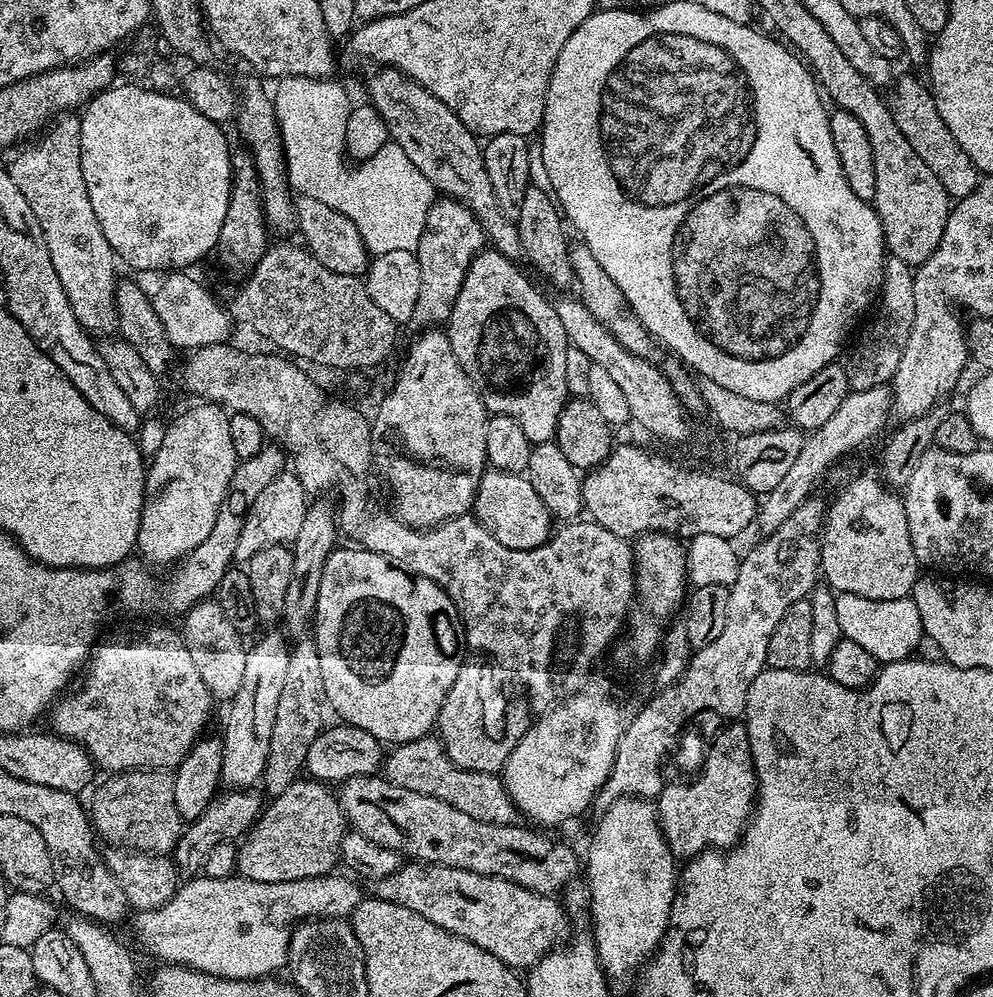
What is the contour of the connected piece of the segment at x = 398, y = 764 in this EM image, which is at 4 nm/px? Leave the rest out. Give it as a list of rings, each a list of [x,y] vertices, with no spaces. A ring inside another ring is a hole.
[[[435,735],[395,745],[391,751],[389,756],[387,753],[383,757],[382,775],[392,784],[438,798],[454,806],[454,810],[462,810],[462,814],[470,814],[470,818],[478,818],[487,824],[517,823],[518,811],[504,788],[503,779],[490,772],[463,772],[454,762],[450,762],[443,744]]]

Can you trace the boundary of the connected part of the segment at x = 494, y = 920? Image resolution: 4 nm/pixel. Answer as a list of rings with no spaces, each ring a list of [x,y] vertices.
[[[408,862],[388,876],[377,879],[374,886],[375,899],[394,902],[398,906],[406,906],[406,910],[414,910],[414,914],[422,914],[426,922],[434,922],[434,926],[450,934],[458,934],[474,942],[474,946],[482,946],[482,950],[494,954],[494,958],[498,958],[513,970],[531,969],[541,956],[551,952],[569,935],[568,916],[560,909],[556,898],[542,892],[531,892],[501,876],[474,874],[470,870],[441,864]]]

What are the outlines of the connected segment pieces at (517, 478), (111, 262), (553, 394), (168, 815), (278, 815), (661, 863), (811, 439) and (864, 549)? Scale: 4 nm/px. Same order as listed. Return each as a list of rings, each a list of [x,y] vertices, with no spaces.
[[[485,471],[474,493],[474,515],[488,533],[510,550],[542,546],[554,531],[554,517],[538,498],[534,486],[530,486],[527,475],[515,472]]]
[[[57,115],[51,121],[47,131],[21,143],[11,156],[12,161],[7,161],[6,164],[8,173],[10,178],[14,178],[14,186],[18,186],[22,198],[26,198],[26,206],[30,206],[30,214],[38,239],[48,251],[48,258],[56,272],[58,282],[62,284],[62,290],[70,302],[70,310],[74,310],[74,318],[78,318],[81,328],[89,334],[111,333],[116,328],[116,304],[113,292],[116,291],[118,283],[117,277],[114,278],[118,257],[116,251],[110,246],[110,242],[106,242],[106,234],[102,234],[102,228],[98,226],[98,220],[94,218],[94,210],[86,194],[86,184],[82,182],[79,115]]]
[[[498,251],[479,252],[468,267],[452,317],[446,321],[446,331],[462,370],[474,382],[489,413],[514,418],[532,445],[546,444],[555,437],[558,418],[570,399],[570,379],[566,376],[569,343],[553,301],[548,301],[516,267]]]
[[[133,770],[117,772],[96,788],[90,804],[90,824],[95,835],[120,850],[135,850],[141,854],[168,854],[180,841],[182,821],[174,806],[172,776],[164,770]]]
[[[298,778],[282,794],[271,797],[239,841],[235,871],[254,882],[290,882],[329,875],[341,855],[346,821],[333,789],[328,788],[321,781]]]
[[[621,796],[609,808],[603,809],[596,833],[588,844],[588,908],[592,911],[592,943],[609,981],[635,977],[638,969],[655,953],[664,941],[664,931],[672,913],[678,883],[678,860],[672,855],[660,829],[660,813],[651,799]]]
[[[887,387],[874,390],[862,390],[861,392],[849,391],[848,396],[838,406],[835,414],[825,422],[823,426],[811,429],[804,437],[802,450],[798,450],[798,458],[790,466],[790,471],[782,477],[782,482],[774,486],[774,490],[763,493],[756,509],[755,527],[761,533],[770,532],[770,526],[782,526],[798,506],[802,506],[804,500],[813,495],[816,483],[824,476],[824,471],[832,467],[842,459],[847,452],[863,446],[867,440],[872,440],[884,428],[888,420],[888,412],[893,411],[892,392]]]
[[[879,475],[852,476],[827,505],[820,533],[820,570],[827,587],[871,600],[902,600],[912,595],[922,565],[914,554],[904,501]]]

